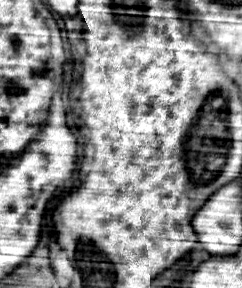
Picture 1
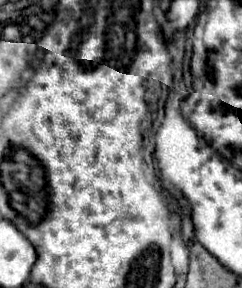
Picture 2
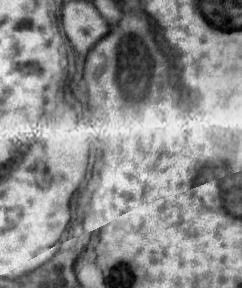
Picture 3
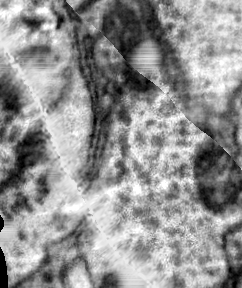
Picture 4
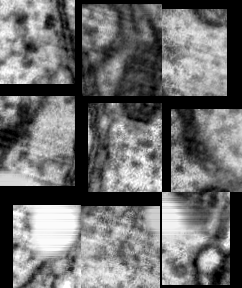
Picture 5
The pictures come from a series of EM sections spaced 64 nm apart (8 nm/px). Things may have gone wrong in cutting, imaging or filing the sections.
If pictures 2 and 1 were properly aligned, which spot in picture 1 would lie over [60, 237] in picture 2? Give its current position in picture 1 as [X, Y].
[170, 210]

